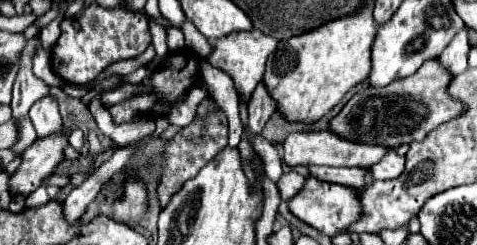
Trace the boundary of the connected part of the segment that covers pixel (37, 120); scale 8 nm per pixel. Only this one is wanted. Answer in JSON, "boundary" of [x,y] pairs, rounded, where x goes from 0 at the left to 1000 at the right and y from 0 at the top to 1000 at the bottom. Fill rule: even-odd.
{"boundary":[[[107,392],[86,400],[86,416],[78,416],[78,433],[69,433],[61,473],[73,514],[78,563],[124,547],[132,522],[132,482],[124,465],[124,433]]]}

